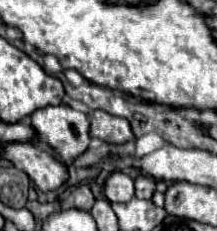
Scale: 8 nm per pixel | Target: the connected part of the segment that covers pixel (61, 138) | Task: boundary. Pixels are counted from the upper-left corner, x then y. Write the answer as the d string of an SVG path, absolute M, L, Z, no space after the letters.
M44 106L32 112L30 126L38 134L38 146L50 148L62 164L82 156L90 146L90 120L72 106Z

